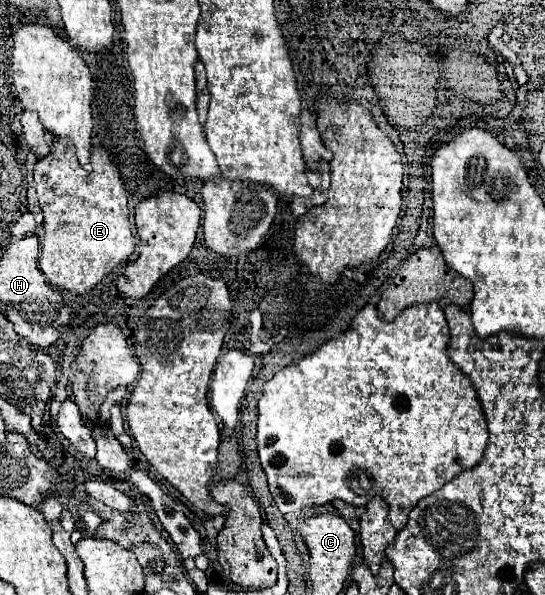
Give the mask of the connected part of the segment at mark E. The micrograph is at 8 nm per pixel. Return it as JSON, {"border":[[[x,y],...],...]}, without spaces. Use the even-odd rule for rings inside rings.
{"border":[[[54,141],[54,151],[38,159],[34,181],[44,213],[40,269],[56,289],[86,295],[122,263],[122,257],[130,257],[136,245],[120,175],[102,147],[92,149],[92,171],[88,173],[78,163],[70,141]]]}

